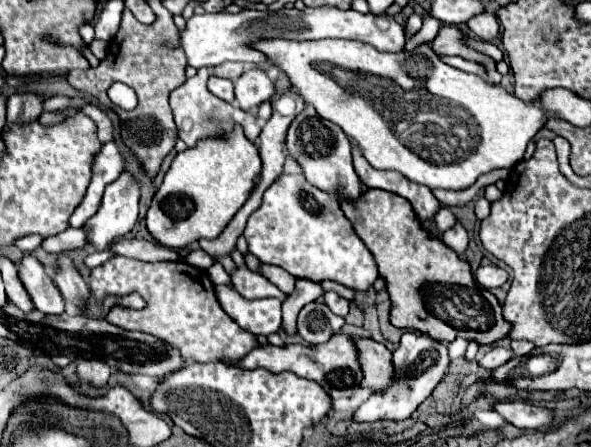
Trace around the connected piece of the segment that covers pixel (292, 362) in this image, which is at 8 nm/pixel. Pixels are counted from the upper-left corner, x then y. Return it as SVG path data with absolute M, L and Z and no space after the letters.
M333 334L333 338L325 346L305 346L305 344L287 344L283 348L277 348L277 346L271 346L271 344L257 346L257 350L251 350L237 364L247 366L249 370L253 370L253 368L265 368L269 372L287 370L287 372L293 372L301 378L315 380L335 400L343 398L343 396L353 396L355 390L359 388L361 380L363 380L363 370L361 370L361 364L359 364L357 344L345 334Z

